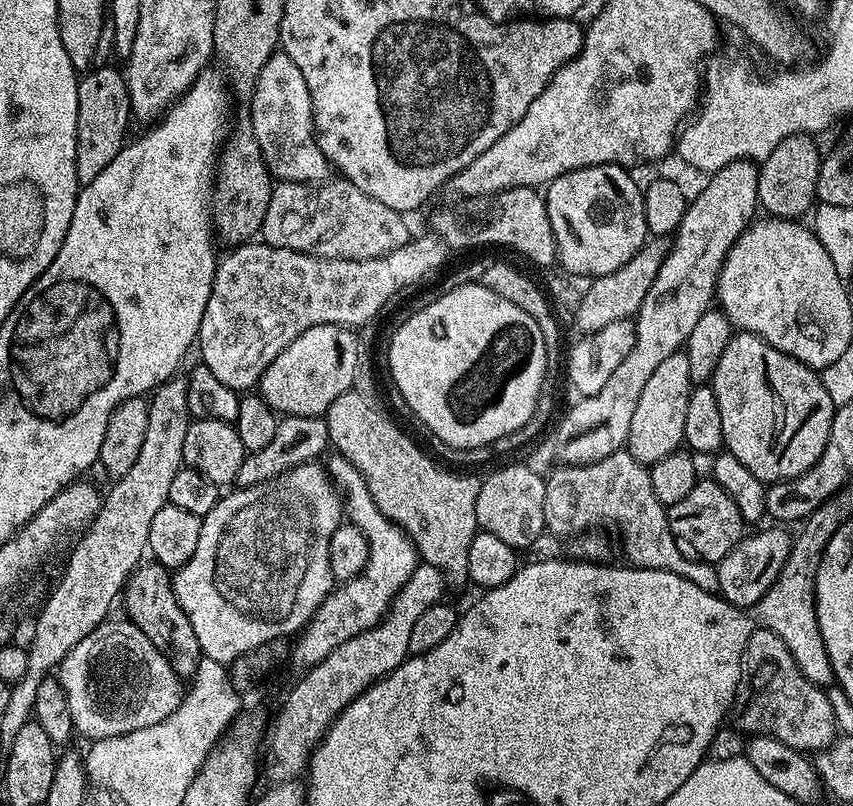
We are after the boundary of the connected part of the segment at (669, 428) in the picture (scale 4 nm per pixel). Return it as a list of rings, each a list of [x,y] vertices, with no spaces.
[[[682,350],[670,355],[650,374],[650,379],[638,398],[626,445],[626,450],[640,464],[654,465],[681,447],[685,434],[687,403],[693,386],[688,358]]]

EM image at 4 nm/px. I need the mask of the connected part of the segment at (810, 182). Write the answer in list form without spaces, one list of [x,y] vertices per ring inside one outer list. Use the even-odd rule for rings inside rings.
[[[799,132],[790,138],[782,138],[774,150],[759,165],[758,198],[759,207],[764,208],[769,217],[781,220],[796,220],[803,212],[811,213],[817,203],[816,187],[822,152],[816,149],[811,135]]]

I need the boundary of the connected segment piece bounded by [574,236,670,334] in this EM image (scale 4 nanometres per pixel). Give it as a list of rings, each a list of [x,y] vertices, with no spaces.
[[[652,236],[644,241],[644,245],[635,252],[618,270],[605,276],[597,276],[587,289],[583,289],[580,304],[576,308],[574,323],[577,333],[587,334],[602,330],[602,326],[610,326],[610,322],[632,320],[642,306],[642,298],[654,286],[654,278],[658,278],[658,270],[662,270],[662,262],[666,262],[670,240],[667,236]]]

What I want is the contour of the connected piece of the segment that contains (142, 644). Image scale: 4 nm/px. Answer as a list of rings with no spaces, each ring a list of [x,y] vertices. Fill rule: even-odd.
[[[109,618],[86,634],[61,662],[58,679],[70,706],[73,729],[92,742],[161,722],[174,713],[182,697],[181,677],[127,618]]]

